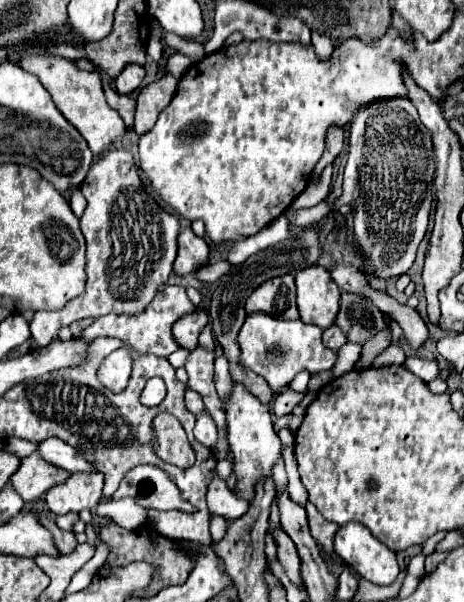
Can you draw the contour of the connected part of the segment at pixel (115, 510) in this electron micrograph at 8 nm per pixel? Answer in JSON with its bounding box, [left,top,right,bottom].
[96,497,147,529]

